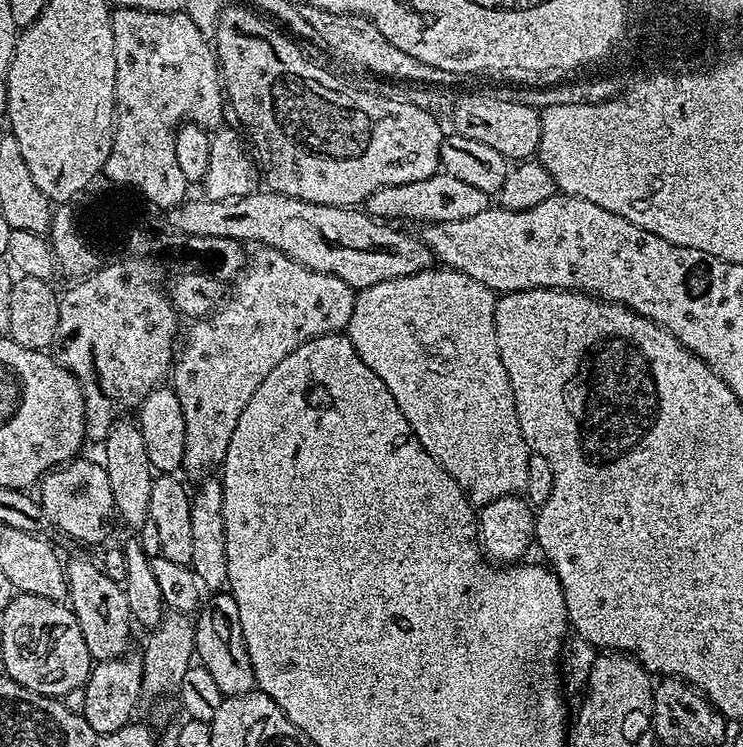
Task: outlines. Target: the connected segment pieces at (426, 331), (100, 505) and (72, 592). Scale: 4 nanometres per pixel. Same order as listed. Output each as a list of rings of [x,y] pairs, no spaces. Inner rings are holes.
[[[403,276],[357,291],[346,335],[358,358],[386,382],[418,442],[458,482],[473,505],[483,506],[523,489],[530,453],[518,426],[510,378],[502,364],[492,364],[492,348],[484,348],[484,316],[412,316],[412,280]]]
[[[73,459],[67,464],[61,464],[47,472],[38,485],[38,501],[53,529],[65,532],[72,540],[81,540],[84,544],[100,544],[112,532],[112,520],[117,519],[114,506],[114,494],[110,494],[110,478],[106,478],[103,463],[92,460]]]
[[[76,556],[66,564],[68,573],[68,600],[72,613],[78,618],[82,638],[86,638],[86,650],[93,661],[118,658],[129,651],[128,639],[132,636],[134,621],[126,594],[119,579],[111,580],[98,565],[84,556]]]

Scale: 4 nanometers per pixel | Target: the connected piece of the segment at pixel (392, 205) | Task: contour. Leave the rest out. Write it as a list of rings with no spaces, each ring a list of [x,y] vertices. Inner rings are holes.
[[[443,170],[430,178],[422,178],[422,182],[406,182],[402,186],[386,186],[374,190],[366,201],[368,215],[381,222],[396,222],[401,216],[404,220],[421,220],[424,226],[438,222],[462,222],[462,218],[474,218],[474,214],[482,214],[482,210],[488,207],[489,193],[477,190]]]

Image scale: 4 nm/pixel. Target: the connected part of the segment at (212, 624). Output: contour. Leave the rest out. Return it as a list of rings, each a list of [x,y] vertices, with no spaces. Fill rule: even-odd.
[[[221,590],[209,595],[203,601],[194,623],[196,625],[195,659],[206,670],[210,670],[218,690],[222,690],[224,697],[241,696],[253,691],[256,688],[256,675],[254,666],[250,662],[246,638],[242,634],[242,622],[238,618],[238,602],[234,602],[232,593]]]

